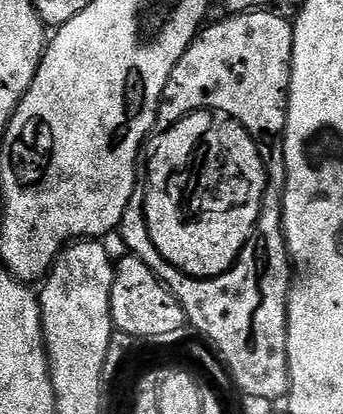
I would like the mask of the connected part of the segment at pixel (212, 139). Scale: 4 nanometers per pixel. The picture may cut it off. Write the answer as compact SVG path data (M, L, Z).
M210 110L181 118L156 140L147 174L149 184L145 186L145 219L151 240L163 258L185 274L194 278L217 278L237 261L261 214L268 178L257 142L238 122Z

